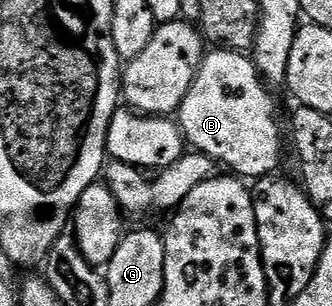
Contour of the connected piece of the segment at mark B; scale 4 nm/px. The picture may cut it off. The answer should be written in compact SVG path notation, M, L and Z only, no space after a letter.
M212 50L205 55L196 81L180 103L178 123L185 141L195 151L202 152L217 165L225 164L241 178L263 178L277 171L280 151L286 148L286 136L280 133L280 116L276 113L276 100L267 84L260 78L260 72L252 63L251 55L231 50Z

